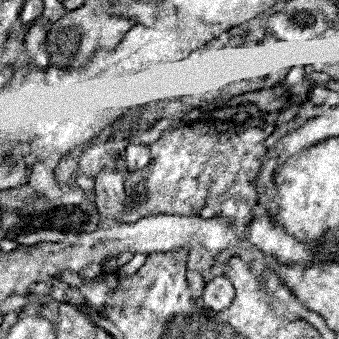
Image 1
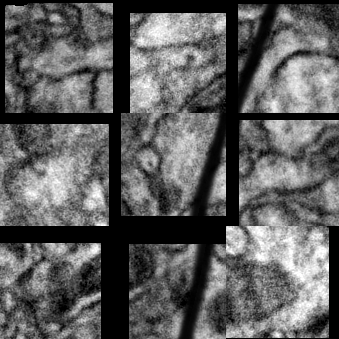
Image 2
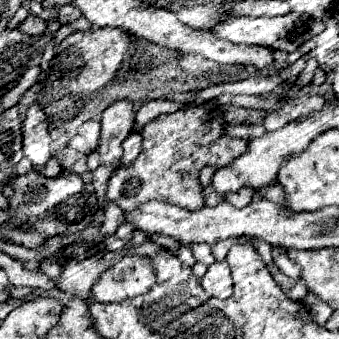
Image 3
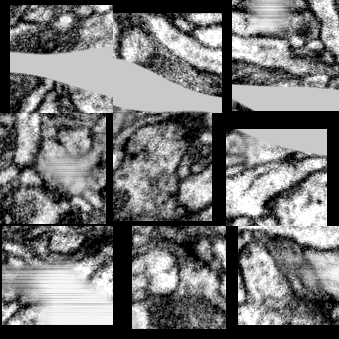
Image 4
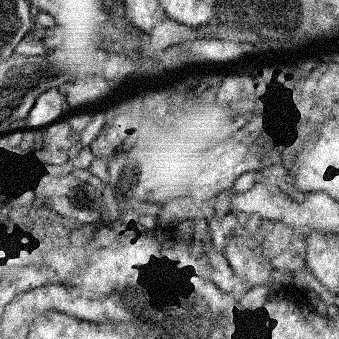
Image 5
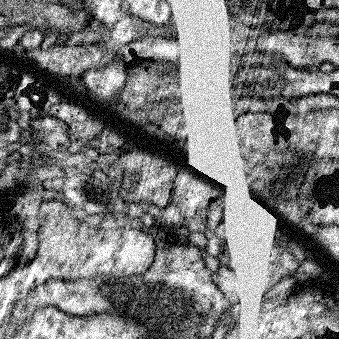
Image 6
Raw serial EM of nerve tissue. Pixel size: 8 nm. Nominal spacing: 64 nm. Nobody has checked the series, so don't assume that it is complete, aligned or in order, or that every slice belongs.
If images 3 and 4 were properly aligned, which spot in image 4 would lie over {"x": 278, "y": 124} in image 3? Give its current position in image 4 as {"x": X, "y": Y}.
{"x": 263, "y": 158}

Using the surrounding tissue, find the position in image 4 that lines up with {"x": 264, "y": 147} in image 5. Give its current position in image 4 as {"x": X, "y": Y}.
{"x": 255, "y": 198}

